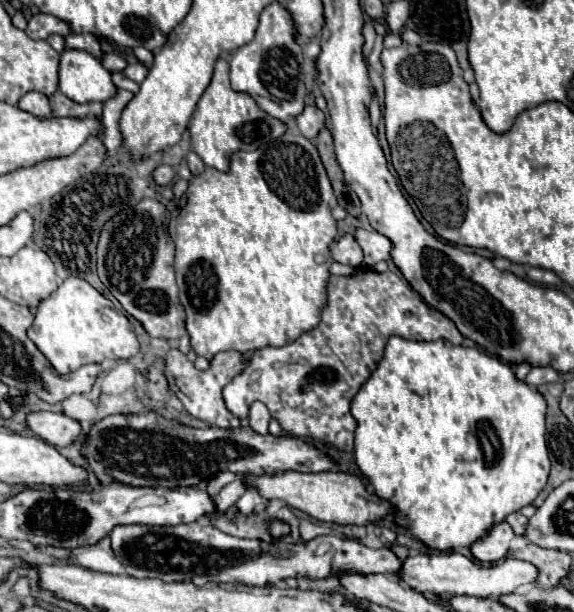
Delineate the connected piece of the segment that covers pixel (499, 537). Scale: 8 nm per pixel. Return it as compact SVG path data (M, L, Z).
M508 522L496 524L486 538L472 544L470 552L478 562L500 562L506 558L510 550L510 540L514 538L514 532Z

